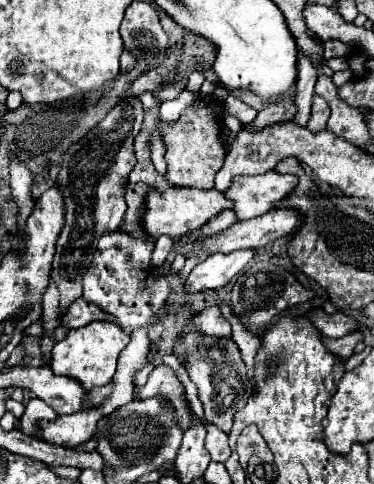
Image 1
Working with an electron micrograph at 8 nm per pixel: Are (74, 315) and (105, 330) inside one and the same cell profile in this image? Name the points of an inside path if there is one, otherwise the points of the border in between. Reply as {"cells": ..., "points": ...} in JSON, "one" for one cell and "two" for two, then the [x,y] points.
{"cells":"two","points":[[69,329],[85,327],[88,323],[93,323],[94,321],[113,320]]}

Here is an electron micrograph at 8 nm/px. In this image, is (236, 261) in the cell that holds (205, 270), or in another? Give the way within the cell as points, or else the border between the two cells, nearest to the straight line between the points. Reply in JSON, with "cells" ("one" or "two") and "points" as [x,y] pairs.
{"cells":"one","points":[[220,267]]}

